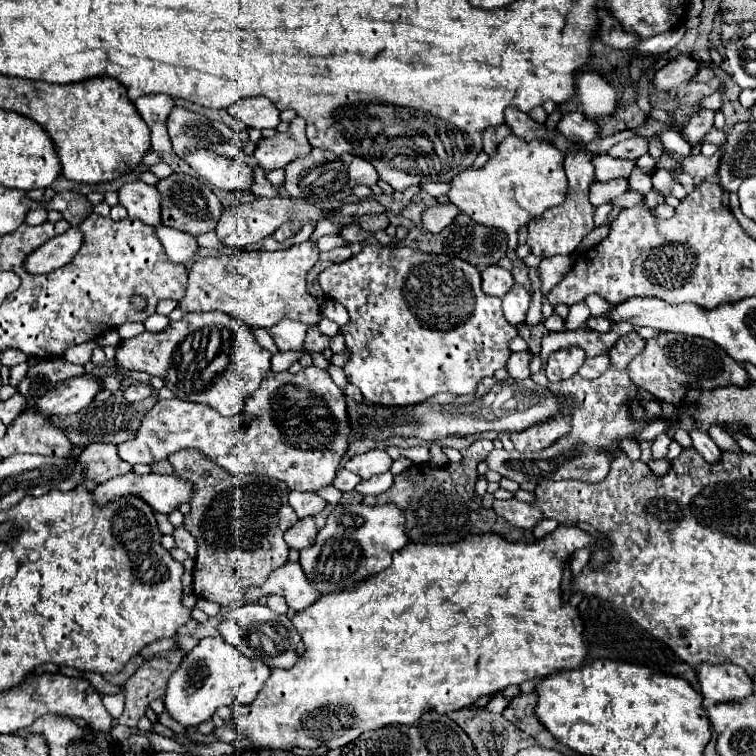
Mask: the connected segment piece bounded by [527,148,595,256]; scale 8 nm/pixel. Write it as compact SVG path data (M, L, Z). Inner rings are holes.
M585 148L581 150L569 150L565 154L565 172L567 172L567 194L565 194L565 202L559 206L549 208L545 214L541 214L541 218L531 218L531 222L527 224L527 244L531 246L533 254L545 254L545 256L555 256L555 254L571 254L581 238L585 234L589 234L595 226L593 226L593 212L595 208L591 206L587 194L589 194L589 186L595 180L595 170L593 170L593 154L587 152Z

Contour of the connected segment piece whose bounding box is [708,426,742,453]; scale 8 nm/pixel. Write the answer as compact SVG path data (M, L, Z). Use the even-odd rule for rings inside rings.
M711 426L708 434L722 451L732 451L736 453L742 451L737 442L727 432L722 430L720 426Z

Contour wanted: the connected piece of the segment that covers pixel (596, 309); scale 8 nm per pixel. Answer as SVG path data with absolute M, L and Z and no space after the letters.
M589 294L589 298L585 298L585 302L587 302L587 306L594 316L604 316L607 312L611 312L611 308L613 308L605 299L599 298L599 296L591 296L591 294Z

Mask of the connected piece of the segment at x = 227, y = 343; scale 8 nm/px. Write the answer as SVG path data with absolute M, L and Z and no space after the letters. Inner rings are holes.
M189 312L161 332L149 332L123 340L117 348L117 364L159 376L181 400L213 406L223 416L243 412L245 396L257 390L265 372L271 370L271 352L253 336L251 328L225 312Z

